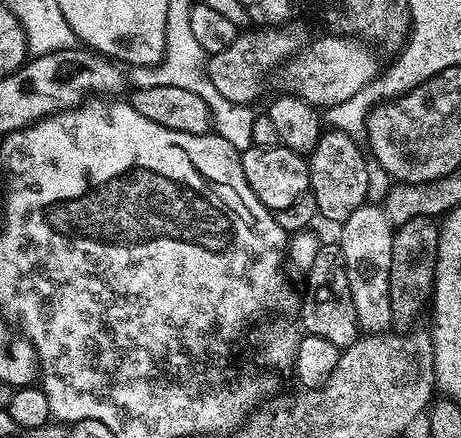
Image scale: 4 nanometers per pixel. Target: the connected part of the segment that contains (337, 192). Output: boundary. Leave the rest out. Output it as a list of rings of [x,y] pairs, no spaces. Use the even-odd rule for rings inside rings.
[[[328,127],[320,135],[315,148],[309,153],[307,160],[311,183],[309,191],[316,199],[316,210],[322,219],[342,222],[349,218],[349,214],[353,214],[353,210],[368,203],[367,191],[373,172],[371,168],[367,169],[368,157],[361,144],[359,149],[357,140],[354,135],[342,132],[335,127]]]

